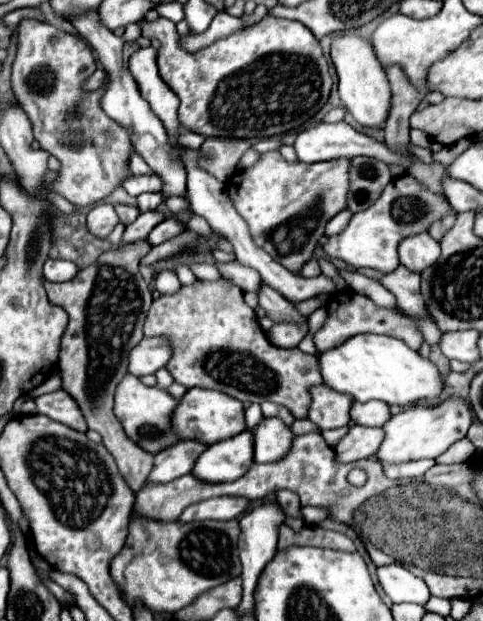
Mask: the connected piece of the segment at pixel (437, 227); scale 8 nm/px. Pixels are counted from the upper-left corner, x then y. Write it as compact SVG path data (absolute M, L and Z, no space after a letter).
M450 213L450 215L446 215L442 221L438 221L438 223L434 223L432 227L430 227L430 235L436 239L436 241L440 241L442 237L444 237L444 233L454 225L454 221L456 221L456 213Z

